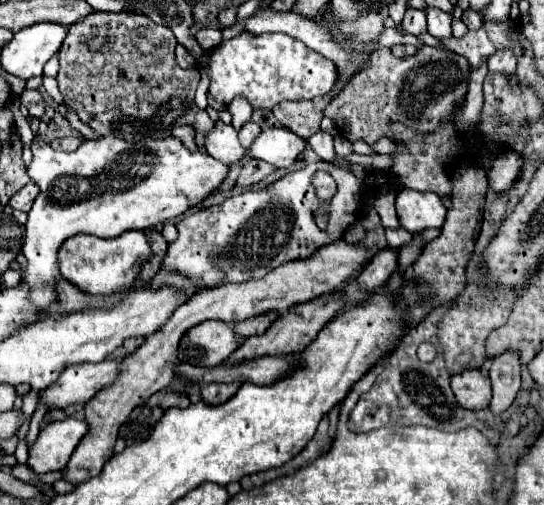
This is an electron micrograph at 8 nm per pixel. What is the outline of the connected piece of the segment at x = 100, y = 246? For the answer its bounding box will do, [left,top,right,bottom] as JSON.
[60,230,152,296]

